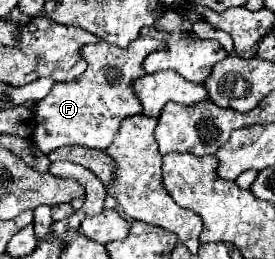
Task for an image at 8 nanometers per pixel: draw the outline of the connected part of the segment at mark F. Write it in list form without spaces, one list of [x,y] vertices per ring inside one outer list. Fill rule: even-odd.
[[[138,37],[124,49],[104,41],[84,45],[80,55],[88,63],[86,71],[72,83],[56,83],[52,91],[38,101],[38,111],[34,115],[34,141],[38,149],[48,155],[62,145],[84,145],[94,149],[110,147],[120,123],[142,111],[140,101],[132,91],[132,81],[144,75],[144,57],[160,47],[162,43],[152,37]]]

